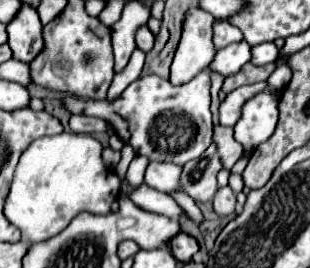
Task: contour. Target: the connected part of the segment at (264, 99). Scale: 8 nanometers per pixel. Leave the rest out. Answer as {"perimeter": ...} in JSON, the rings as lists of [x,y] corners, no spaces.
{"perimeter":[[[265,88],[243,104],[241,118],[233,130],[235,140],[245,148],[245,152],[253,152],[275,132],[279,120],[279,96],[281,90]]]}

